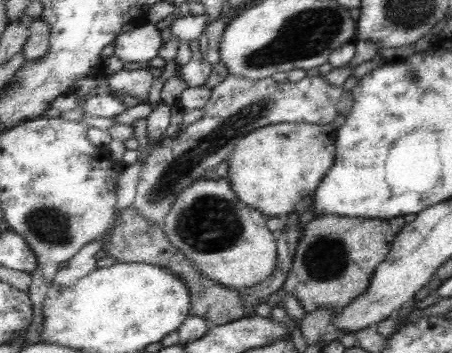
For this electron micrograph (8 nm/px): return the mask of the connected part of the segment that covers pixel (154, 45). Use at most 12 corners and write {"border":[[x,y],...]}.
{"border":[[146,21],[121,32],[111,44],[123,63],[148,63],[163,42]]}

